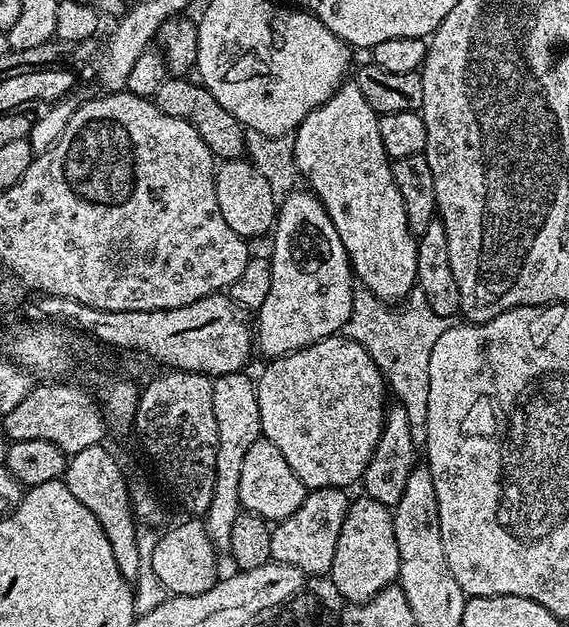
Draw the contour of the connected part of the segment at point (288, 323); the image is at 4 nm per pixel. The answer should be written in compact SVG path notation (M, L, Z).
M293 191L286 199L284 196L280 200L277 221L271 232L272 239L271 293L267 293L267 301L263 301L263 305L255 312L255 347L269 355L265 357L270 360L290 355L293 351L338 334L351 317L355 284L353 268L349 265L349 254L343 249L343 241L339 241L339 233L335 233L335 225L331 225L327 209L312 191Z

